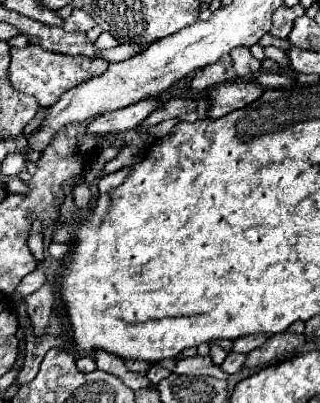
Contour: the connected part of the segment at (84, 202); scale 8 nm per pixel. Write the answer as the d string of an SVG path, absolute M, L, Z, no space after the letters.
M77 185L75 191L73 191L73 197L75 197L75 205L77 207L87 207L89 205L89 199L91 199L89 187L87 185Z

